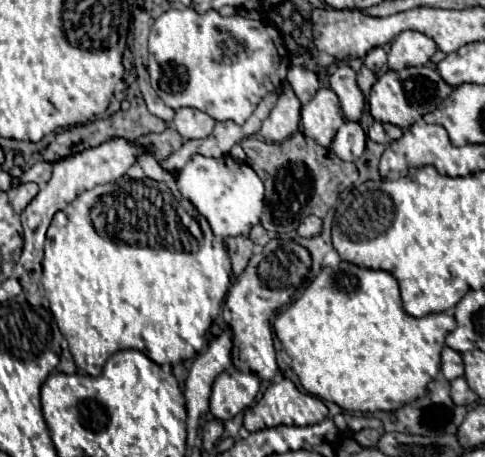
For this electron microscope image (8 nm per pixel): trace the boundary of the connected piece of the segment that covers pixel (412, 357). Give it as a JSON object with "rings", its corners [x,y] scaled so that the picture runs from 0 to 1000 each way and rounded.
{"rings":[[[703,569],[691,586],[662,586],[625,643],[567,691],[563,722],[600,783],[600,805],[616,823],[621,845],[662,871],[699,884],[707,897],[786,902],[819,897],[831,880],[864,871],[880,840],[905,818],[905,779],[918,735],[938,722],[938,696],[922,683],[880,687],[872,696],[843,691],[827,670],[823,626],[806,595],[744,586]]]}

